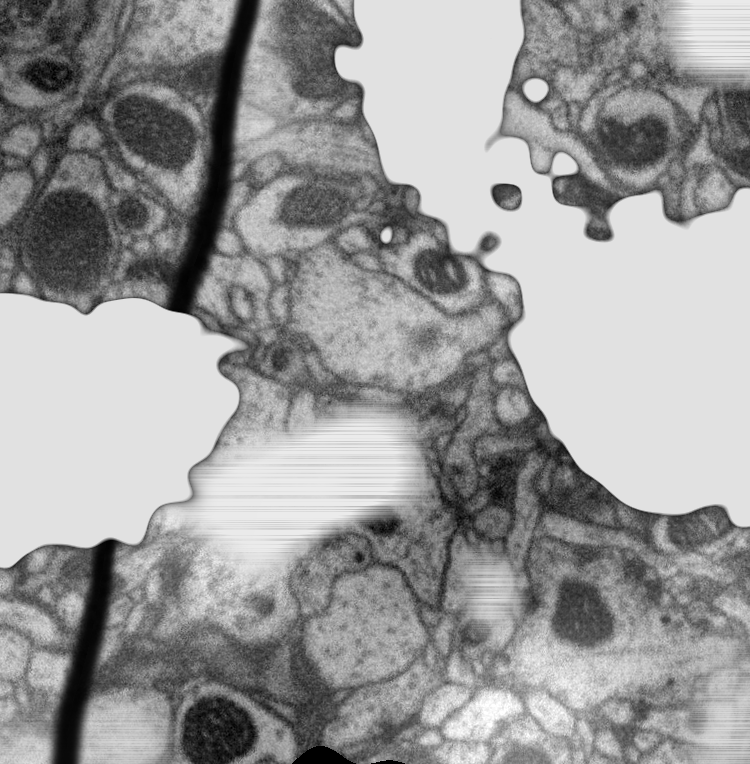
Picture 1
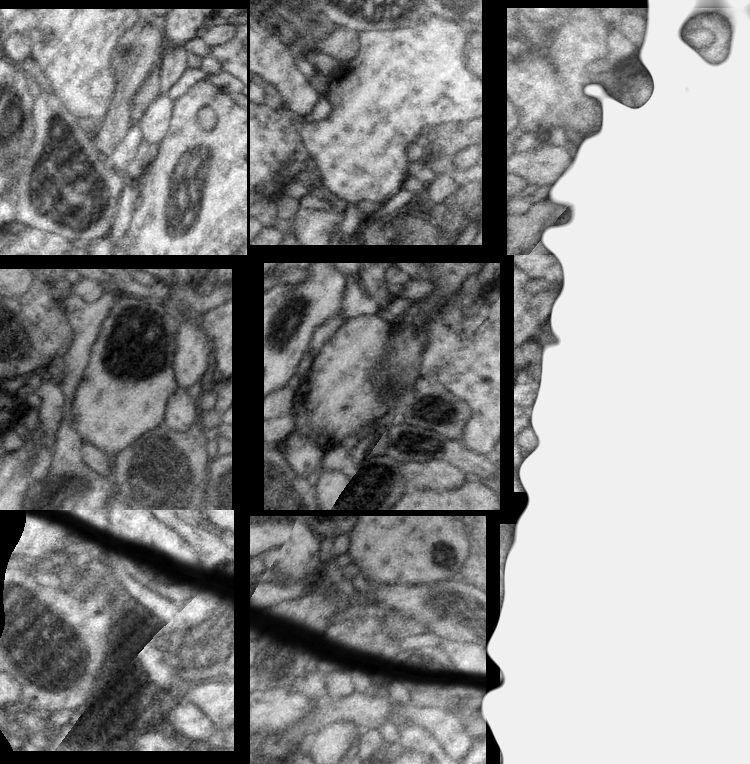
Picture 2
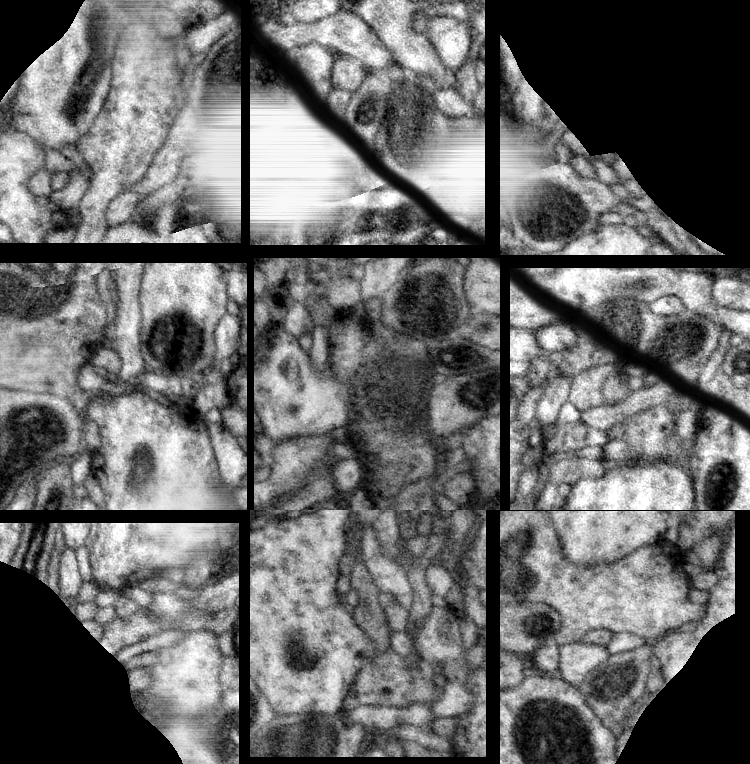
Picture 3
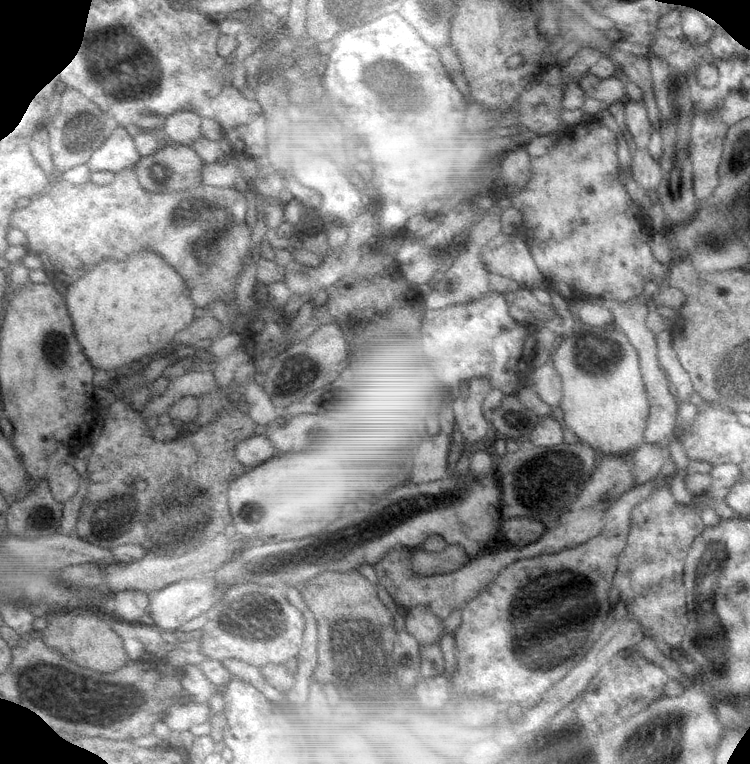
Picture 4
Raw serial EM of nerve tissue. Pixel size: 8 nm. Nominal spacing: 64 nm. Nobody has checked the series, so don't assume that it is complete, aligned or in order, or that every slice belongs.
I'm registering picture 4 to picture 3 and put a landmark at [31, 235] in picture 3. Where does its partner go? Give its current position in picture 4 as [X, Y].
[719, 425]

